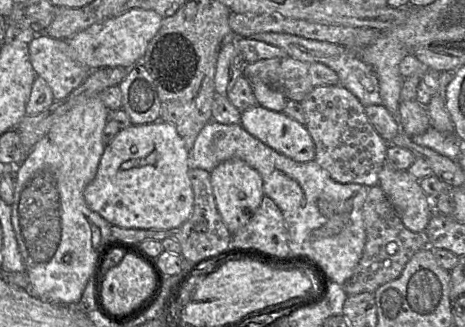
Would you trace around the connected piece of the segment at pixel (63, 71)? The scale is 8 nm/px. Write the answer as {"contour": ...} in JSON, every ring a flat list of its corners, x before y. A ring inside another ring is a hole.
{"contour":[[42,34,33,39,28,48,30,62,37,77,47,82,55,100,66,98,92,72,78,60,75,50,66,40]]}

